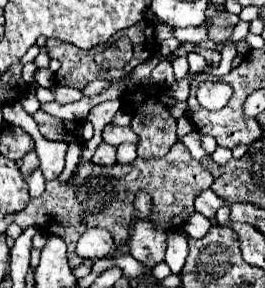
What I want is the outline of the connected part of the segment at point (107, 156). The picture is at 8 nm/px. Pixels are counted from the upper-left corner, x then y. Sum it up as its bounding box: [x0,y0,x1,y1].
[92,142,116,166]

